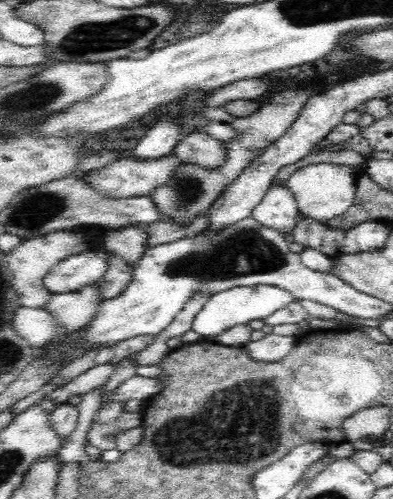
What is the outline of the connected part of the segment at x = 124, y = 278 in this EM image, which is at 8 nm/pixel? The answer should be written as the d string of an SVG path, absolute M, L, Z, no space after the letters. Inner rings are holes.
M112 253L109 254L108 260L108 271L102 280L97 283L102 301L116 298L124 293L124 290L128 288L128 284L132 282L134 276L134 269L126 263L126 260L120 258L120 256Z

